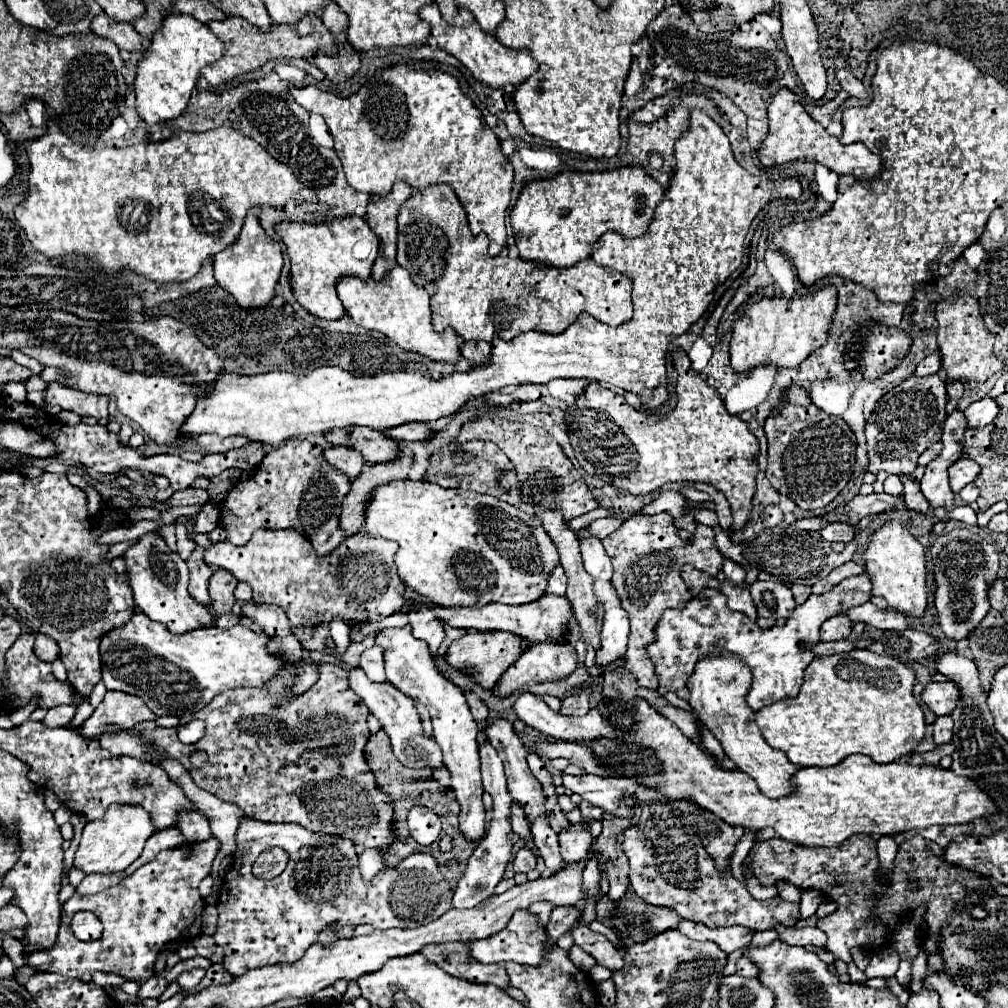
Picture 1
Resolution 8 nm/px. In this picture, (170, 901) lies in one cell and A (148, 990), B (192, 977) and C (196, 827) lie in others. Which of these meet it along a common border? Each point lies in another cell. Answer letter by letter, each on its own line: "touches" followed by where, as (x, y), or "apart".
A: touches (147, 979)
B: apart
C: touches (199, 841)

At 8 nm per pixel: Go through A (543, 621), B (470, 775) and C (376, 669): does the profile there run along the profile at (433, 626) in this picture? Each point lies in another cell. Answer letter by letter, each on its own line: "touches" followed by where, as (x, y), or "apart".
A: touches (432, 613)
B: touches (421, 640)
C: apart

